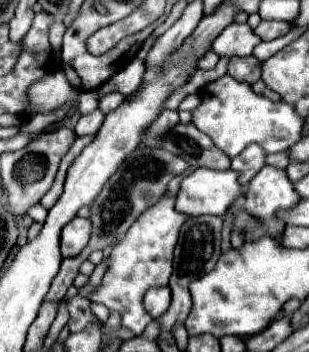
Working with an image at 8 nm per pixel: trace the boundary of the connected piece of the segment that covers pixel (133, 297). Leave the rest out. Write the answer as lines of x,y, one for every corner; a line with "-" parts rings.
163,195
135,221
135,225
131,225
129,233
113,247
101,287
91,295
91,301
103,303
107,309
121,313
121,325
133,335
141,335
153,321
153,317
143,309
143,295
147,293
147,289
165,287
169,283
173,271
173,249
177,245
179,229
185,219
187,215
175,211
175,197

